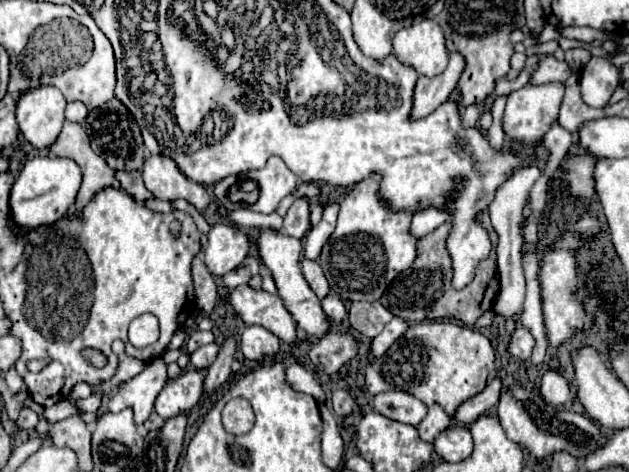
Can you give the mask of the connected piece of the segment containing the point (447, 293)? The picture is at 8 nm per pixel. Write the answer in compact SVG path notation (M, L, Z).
M480 210L476 216L476 224L482 226L488 232L488 238L492 242L492 250L490 256L484 258L478 266L476 266L476 276L474 280L462 288L456 290L452 286L452 276L454 276L454 268L452 268L452 258L450 252L446 248L446 240L452 232L452 222L444 222L444 226L438 226L432 234L424 236L418 242L418 250L420 256L416 258L416 262L400 272L396 276L396 280L390 284L390 288L384 292L384 296L380 298L380 302L398 318L404 318L406 322L422 322L422 320L438 320L438 318L456 318L460 322L464 322L466 326L474 326L476 320L484 314L486 310L486 302L490 296L494 296L494 292L500 286L500 272L496 266L496 246L498 246L498 234L494 230L494 226L490 224L490 214L488 210Z

